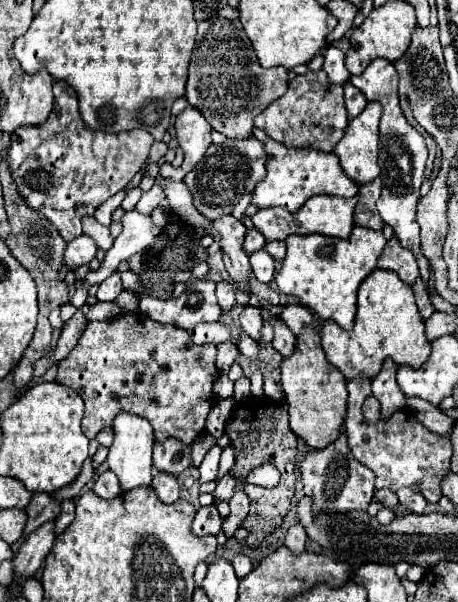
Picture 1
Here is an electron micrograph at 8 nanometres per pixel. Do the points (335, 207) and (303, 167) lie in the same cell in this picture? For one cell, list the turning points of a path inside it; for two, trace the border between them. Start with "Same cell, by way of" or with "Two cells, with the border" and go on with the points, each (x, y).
Two cells, with the border (260, 209), (282, 207), (288, 210), (288, 212), (296, 213), (315, 195), (330, 195), (340, 198), (353, 198), (358, 195)

